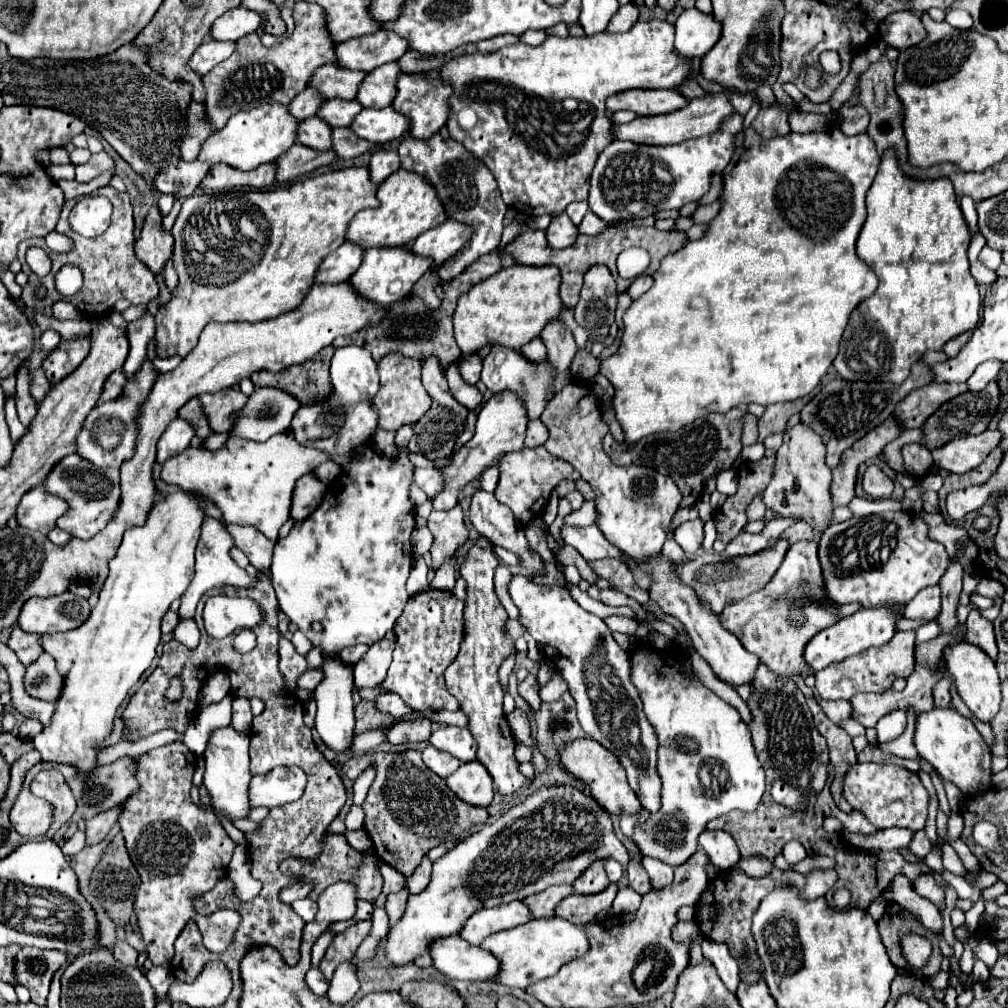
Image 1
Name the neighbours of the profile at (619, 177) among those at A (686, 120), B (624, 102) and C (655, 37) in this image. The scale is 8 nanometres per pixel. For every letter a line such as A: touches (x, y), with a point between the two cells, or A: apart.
A: touches (676, 143)
B: apart
C: touches (593, 168)

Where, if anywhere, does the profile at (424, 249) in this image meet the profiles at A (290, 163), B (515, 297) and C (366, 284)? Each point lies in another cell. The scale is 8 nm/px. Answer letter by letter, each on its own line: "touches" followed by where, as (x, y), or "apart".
A: apart
B: apart
C: touches (421, 256)

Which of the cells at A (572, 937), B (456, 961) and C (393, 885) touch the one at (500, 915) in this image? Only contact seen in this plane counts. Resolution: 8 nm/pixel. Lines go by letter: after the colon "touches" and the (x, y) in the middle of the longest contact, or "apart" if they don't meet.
A: touches (505, 930)
B: touches (466, 941)
C: apart

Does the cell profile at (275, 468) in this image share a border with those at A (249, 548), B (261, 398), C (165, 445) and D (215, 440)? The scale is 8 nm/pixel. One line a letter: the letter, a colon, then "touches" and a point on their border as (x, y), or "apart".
A: touches (255, 527)
B: touches (257, 440)
C: touches (175, 454)
D: touches (218, 449)

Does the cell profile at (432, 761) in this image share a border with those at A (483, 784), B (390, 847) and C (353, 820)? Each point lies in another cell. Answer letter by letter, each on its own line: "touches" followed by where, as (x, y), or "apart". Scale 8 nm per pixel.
A: touches (453, 772)
B: touches (429, 768)
C: apart

